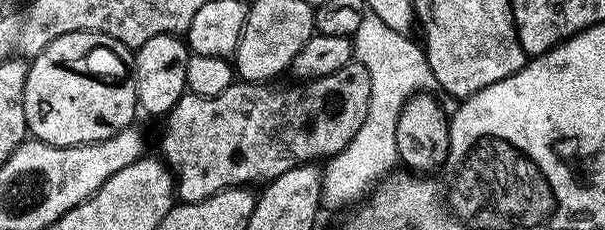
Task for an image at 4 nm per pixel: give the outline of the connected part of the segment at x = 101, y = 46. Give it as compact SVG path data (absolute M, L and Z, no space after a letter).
M70 32L64 36L60 36L56 40L52 40L52 44L44 47L29 63L28 80L24 84L24 116L26 117L27 131L37 141L44 144L52 144L53 146L91 146L92 144L103 142L112 136L116 136L122 130L131 129L135 125L134 113L137 115L140 110L138 93L134 87L134 75L132 73L134 55L135 51L129 46L120 44L120 40L112 40L112 36L104 36L96 32Z

